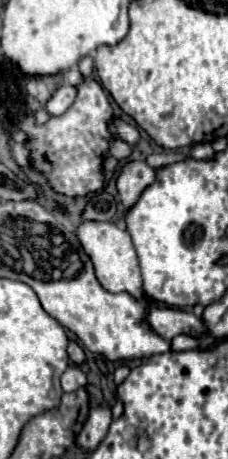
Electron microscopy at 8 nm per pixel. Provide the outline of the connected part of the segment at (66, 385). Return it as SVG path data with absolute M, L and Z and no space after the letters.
M70 365L62 375L62 389L64 391L76 391L86 385L86 375L76 365Z

